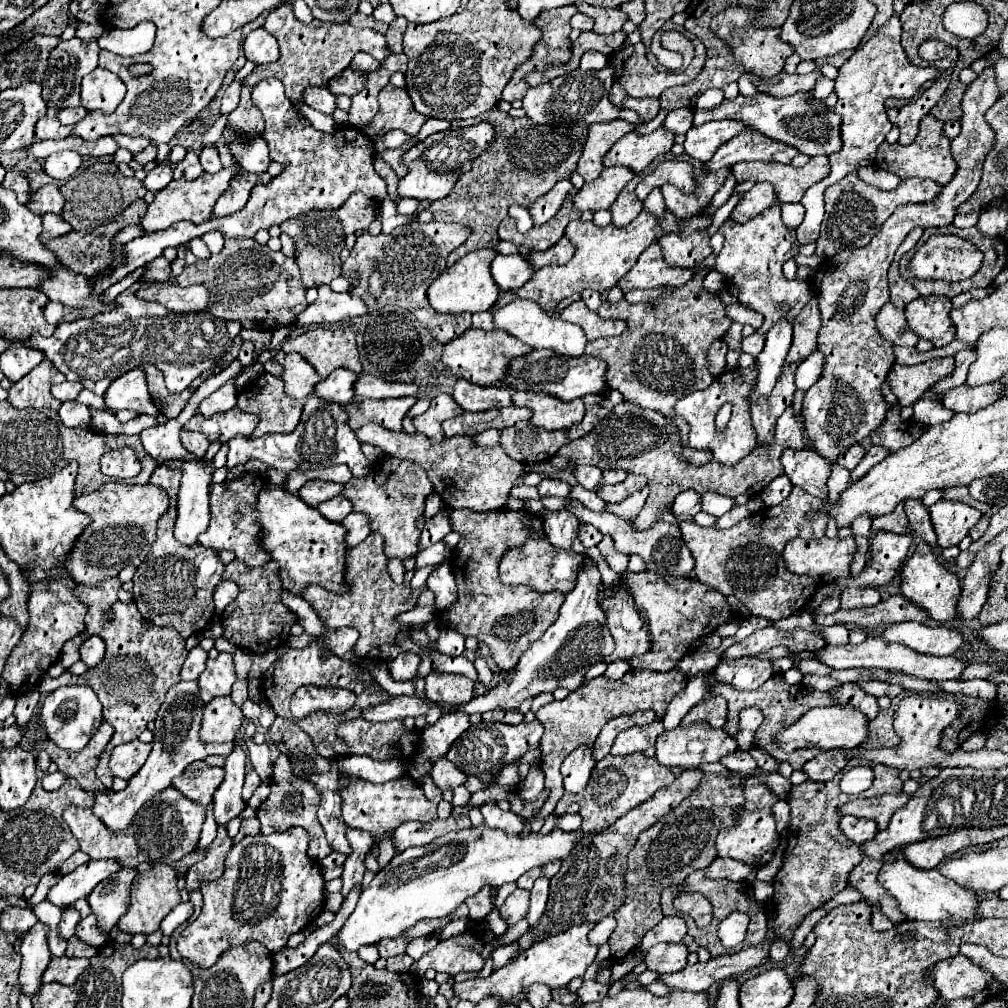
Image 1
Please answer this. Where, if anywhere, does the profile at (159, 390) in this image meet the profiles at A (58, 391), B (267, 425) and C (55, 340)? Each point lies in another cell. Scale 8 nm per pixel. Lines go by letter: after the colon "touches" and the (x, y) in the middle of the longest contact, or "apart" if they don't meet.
A: apart
B: apart
C: touches (193, 380)

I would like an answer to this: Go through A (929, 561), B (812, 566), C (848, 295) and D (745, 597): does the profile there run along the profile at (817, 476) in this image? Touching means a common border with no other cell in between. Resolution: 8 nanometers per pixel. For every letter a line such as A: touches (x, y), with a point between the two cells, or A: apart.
A: apart
B: apart
C: touches (823, 456)
D: touches (809, 493)

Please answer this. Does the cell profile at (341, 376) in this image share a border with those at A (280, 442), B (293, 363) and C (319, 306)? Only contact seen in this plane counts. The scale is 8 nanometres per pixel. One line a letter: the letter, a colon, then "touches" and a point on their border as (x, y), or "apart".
A: touches (329, 400)
B: touches (316, 385)
C: apart

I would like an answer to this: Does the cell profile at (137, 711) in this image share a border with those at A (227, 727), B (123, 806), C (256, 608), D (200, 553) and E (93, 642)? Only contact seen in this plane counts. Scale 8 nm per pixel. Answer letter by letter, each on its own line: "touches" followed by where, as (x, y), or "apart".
A: apart
B: touches (164, 697)
C: apart
D: touches (155, 624)
E: touches (103, 652)

